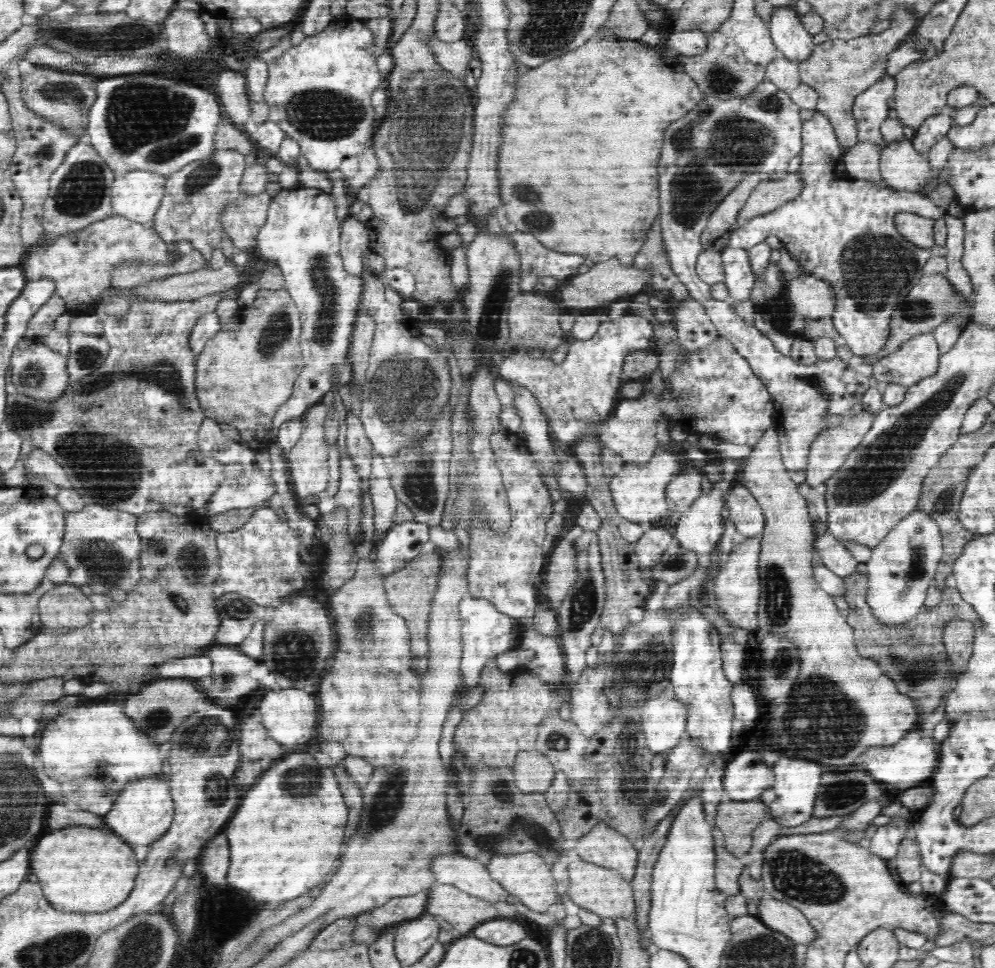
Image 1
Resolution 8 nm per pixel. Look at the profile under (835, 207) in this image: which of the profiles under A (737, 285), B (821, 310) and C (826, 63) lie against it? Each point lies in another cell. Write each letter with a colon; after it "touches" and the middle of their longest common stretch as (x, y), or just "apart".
A: touches (737, 247)
B: touches (816, 277)
C: touches (832, 128)

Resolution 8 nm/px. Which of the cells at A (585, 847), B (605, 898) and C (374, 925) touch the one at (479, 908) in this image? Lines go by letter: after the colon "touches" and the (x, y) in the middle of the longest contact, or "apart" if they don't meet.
A: apart
B: apart
C: touches (427, 901)

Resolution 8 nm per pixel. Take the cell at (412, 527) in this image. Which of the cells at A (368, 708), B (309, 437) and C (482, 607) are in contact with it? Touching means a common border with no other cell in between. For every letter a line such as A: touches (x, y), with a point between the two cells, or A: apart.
A: touches (377, 569)
B: apart
C: apart

